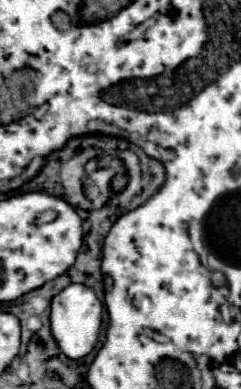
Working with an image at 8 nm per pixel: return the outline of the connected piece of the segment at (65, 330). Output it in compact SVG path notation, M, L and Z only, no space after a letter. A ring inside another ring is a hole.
M68 285L52 299L52 335L62 349L62 353L72 360L78 360L89 354L98 341L98 331L102 325L102 303L94 291L86 285Z

